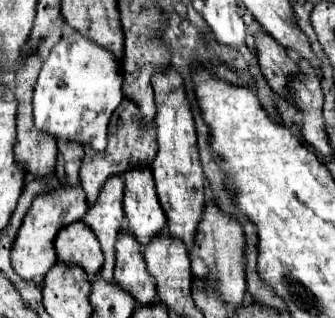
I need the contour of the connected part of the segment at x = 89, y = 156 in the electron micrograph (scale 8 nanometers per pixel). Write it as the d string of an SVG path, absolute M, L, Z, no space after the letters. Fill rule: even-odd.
M124 98L110 118L110 134L108 134L106 150L98 152L92 146L84 146L84 152L86 154L84 154L82 168L80 168L80 182L82 182L82 188L86 192L88 204L94 204L98 194L100 194L100 188L104 186L104 182L110 176L124 174L130 168L152 162L152 158L156 156L156 124L142 122L140 108L130 98Z

